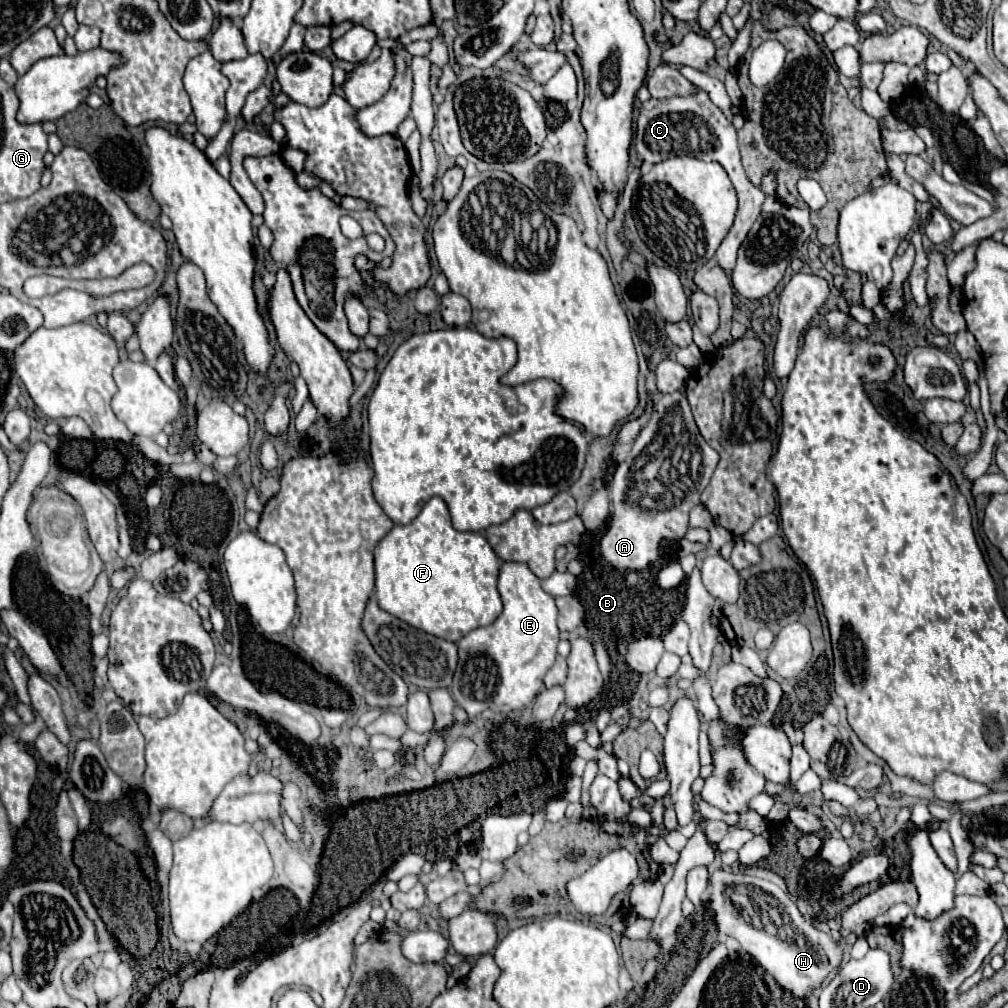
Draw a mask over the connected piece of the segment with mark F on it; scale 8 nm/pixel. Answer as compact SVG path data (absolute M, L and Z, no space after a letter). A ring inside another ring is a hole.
M438 496L430 498L414 522L406 526L394 526L376 546L376 598L378 606L388 614L408 622L410 626L424 630L432 636L458 642L474 628L492 624L502 612L502 598L496 590L502 560L490 548L488 540L480 534L462 534L452 528L446 502Z

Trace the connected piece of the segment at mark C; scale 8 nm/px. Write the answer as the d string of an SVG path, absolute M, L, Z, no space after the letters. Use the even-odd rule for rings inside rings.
M700 88L694 96L688 96L688 98L680 98L680 96L664 98L664 100L650 98L640 108L636 152L638 152L640 160L648 162L648 164L658 164L672 156L694 156L700 160L714 160L724 166L724 170L728 172L728 176L738 192L738 214L736 214L734 226L730 228L728 236L718 246L716 258L718 258L718 264L724 268L724 272L730 274L736 264L736 252L738 252L742 240L746 238L748 230L752 228L754 220L760 216L760 210L762 210L762 204L766 198L766 194L748 180L748 176L742 168L740 152L738 152L738 136L736 136L736 128L732 126L732 122L724 116L724 112L718 106L712 104L708 94Z

